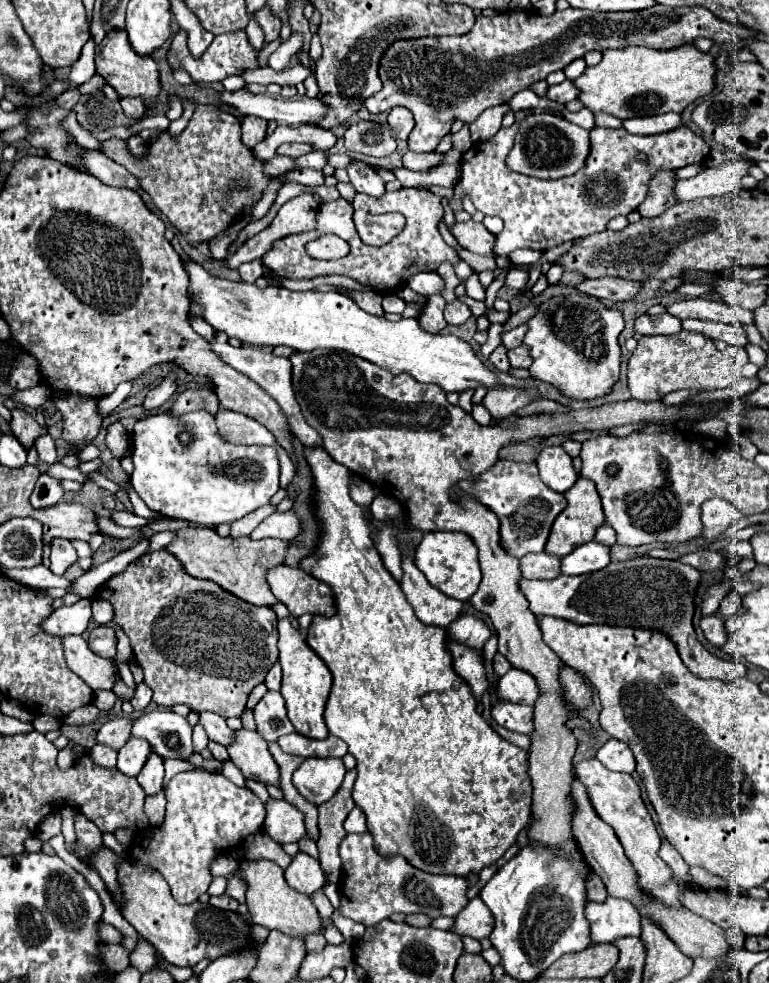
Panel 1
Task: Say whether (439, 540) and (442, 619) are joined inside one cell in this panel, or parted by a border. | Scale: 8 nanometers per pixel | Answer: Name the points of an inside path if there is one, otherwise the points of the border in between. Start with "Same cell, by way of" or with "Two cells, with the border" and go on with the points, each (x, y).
Two cells, with the border (414, 551), (416, 567), (424, 573), (426, 579), (444, 595), (463, 602)

